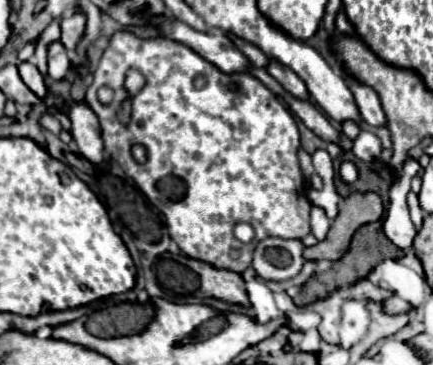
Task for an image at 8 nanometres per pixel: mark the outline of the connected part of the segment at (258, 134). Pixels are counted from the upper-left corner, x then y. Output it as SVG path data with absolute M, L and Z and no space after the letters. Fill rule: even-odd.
M119 30L111 36L109 46L101 56L101 62L93 74L93 82L87 88L85 100L99 116L105 154L113 162L117 162L125 170L125 174L135 180L143 194L165 214L169 236L187 256L209 262L215 268L243 272L251 264L253 250L259 240L267 236L305 238L311 232L311 202L307 198L307 184L303 180L297 158L297 122L293 114L279 102L279 98L251 74L225 74L179 42L167 38L141 38L129 30ZM129 68L137 68L143 74L145 86L131 98L131 122L129 126L123 126L117 120L117 108L123 100L129 98L129 92L125 90L125 74ZM197 76L203 76L207 80L203 88L195 86L193 80ZM101 86L113 90L113 100L109 104L101 104L97 100L97 90ZM135 142L141 142L147 148L145 164L137 164L131 156L131 144ZM169 176L179 182L161 184ZM237 222L247 222L253 226L255 238L249 244L243 244L235 238L233 228ZM231 248L241 250L241 256L237 260L229 256Z

